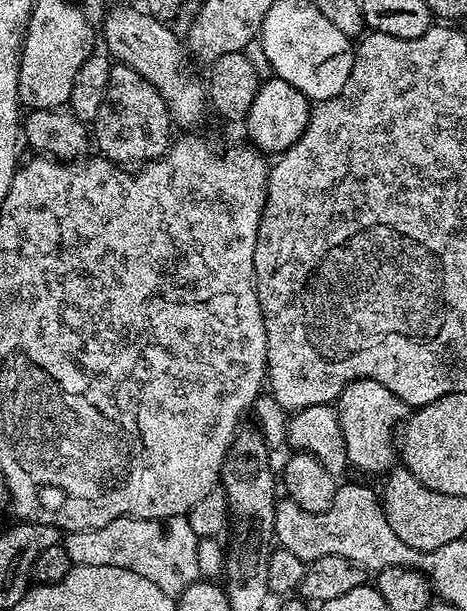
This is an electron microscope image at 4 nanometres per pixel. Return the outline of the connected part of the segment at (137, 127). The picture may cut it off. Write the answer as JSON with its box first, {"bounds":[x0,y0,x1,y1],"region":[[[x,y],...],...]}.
{"bounds":[93,62,173,166],"region":[[[118,62],[112,63],[109,74],[109,86],[105,90],[105,98],[101,102],[101,110],[97,110],[97,118],[93,121],[93,140],[99,143],[98,151],[106,159],[109,159],[120,166],[142,166],[149,160],[156,160],[159,156],[165,155],[167,149],[173,143],[173,121],[171,112],[167,109],[165,98],[149,82],[137,74],[129,66]]]}

